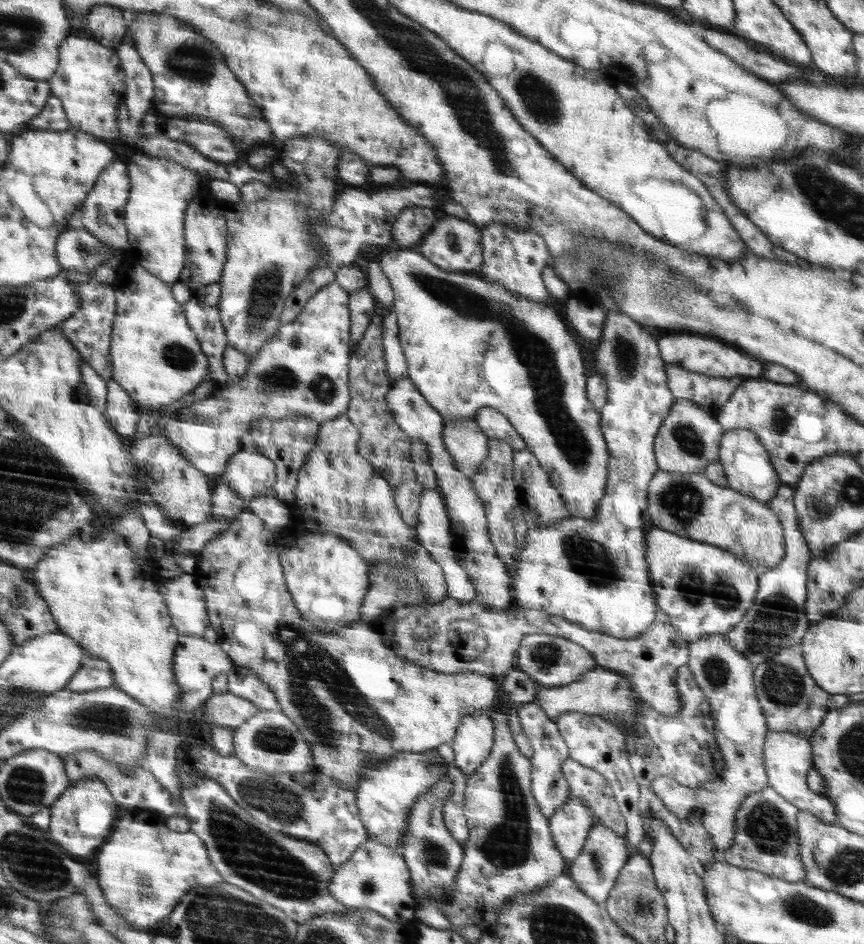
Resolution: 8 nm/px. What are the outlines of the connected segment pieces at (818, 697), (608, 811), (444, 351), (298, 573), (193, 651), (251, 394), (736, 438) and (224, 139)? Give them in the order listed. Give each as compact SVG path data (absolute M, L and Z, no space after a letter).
M801 645L787 646L756 667L755 689L760 698L769 731L788 732L809 739L827 717L829 691L822 690L808 671Z
M571 759L562 762L561 771L570 787L569 798L584 798L592 807L596 824L610 827L619 835L626 832L627 822L614 798L613 784L604 775Z
M386 252L376 261L393 287L393 310L407 360L407 374L417 389L446 419L473 420L480 409L494 408L506 415L565 499L570 516L592 519L606 490L610 453L601 432L600 411L588 399L582 348L550 303L522 299L500 283L476 275L444 271L421 252Z
M323 531L295 535L297 541L280 550L285 582L306 622L320 630L338 630L362 621L361 606L369 590L370 568L360 551L341 535Z
M180 636L176 643L172 667L176 682L180 683L181 690L184 690L177 712L180 715L186 715L198 710L214 693L211 683L214 677L228 672L233 667L232 659L217 643L208 642L198 636Z
M336 280L318 289L302 313L296 320L281 325L276 336L270 339L261 350L248 357L249 365L244 379L230 381L214 391L214 394L202 402L196 400L190 406L177 411L177 418L163 422L156 420L155 426L163 430L163 434L171 444L177 446L185 459L211 478L224 474L233 454L242 449L242 438L252 434L252 428L262 417L282 420L284 417L304 417L316 422L333 420L344 415L348 402L351 402L351 390L348 390L348 358L350 356L350 317L349 292L344 290Z
M736 429L727 430L721 438L719 460L726 473L728 487L741 491L742 494L762 502L768 502L777 496L782 485L780 476L777 474L773 461L769 457L765 445L751 430Z
M196 115L174 117L166 120L164 130L174 141L186 141L216 162L231 163L241 156L231 134L216 121L207 121Z

